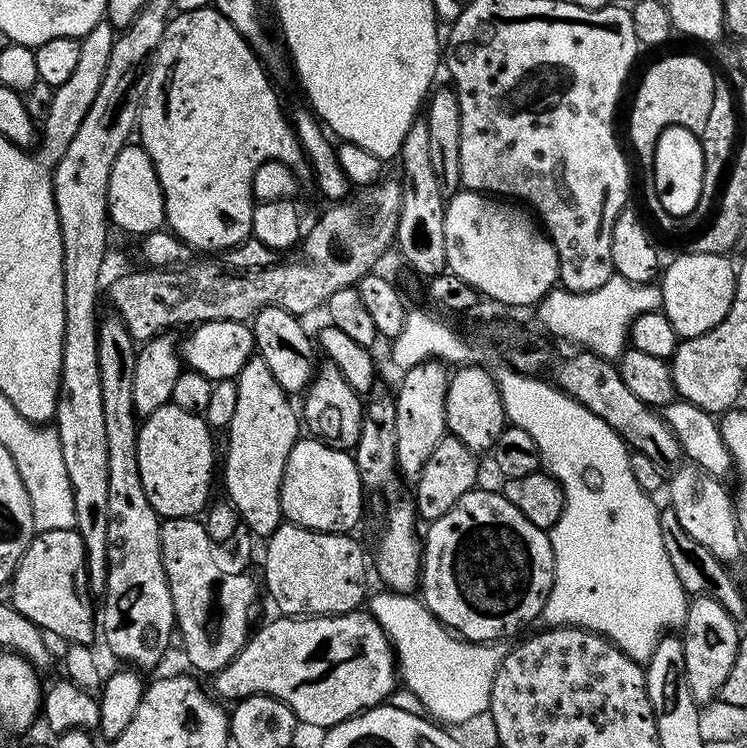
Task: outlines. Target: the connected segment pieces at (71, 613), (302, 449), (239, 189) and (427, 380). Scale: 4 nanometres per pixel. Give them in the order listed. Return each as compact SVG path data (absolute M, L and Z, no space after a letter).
M75 528L66 530L46 530L45 532L36 532L33 535L30 546L22 554L18 562L16 571L13 572L10 581L10 603L13 608L30 622L34 622L45 633L53 632L56 636L61 636L64 642L71 644L93 643L92 639L98 636L98 612L92 609L93 593L88 587L88 563L86 562L86 550L82 538L76 532Z
M312 439L297 440L286 458L280 491L284 520L299 524L301 528L312 528L316 532L351 533L364 512L366 495L353 453L323 439Z
M211 6L189 12L176 12L169 19L166 30L162 34L162 42L155 50L154 59L150 64L151 68L152 73L148 76L148 89L144 92L144 109L139 109L138 112L138 140L154 162L154 170L158 174L158 182L164 195L164 214L167 227L193 249L205 248L208 252L220 254L227 249L236 248L252 235L252 210L254 207L252 179L254 178L254 170L258 170L258 166L262 166L266 160L280 161L289 167L296 168L305 159L304 149L300 146L300 139L296 137L286 112L284 116L283 110L280 109L280 100L276 97L275 90L272 89L273 81L260 57L252 51L246 42L246 38L242 38L242 34L238 34L238 30L234 30L231 22L217 8Z
M424 360L418 366L407 369L400 380L400 389L394 392L396 413L394 414L396 433L398 434L398 454L396 467L399 475L415 482L420 476L422 466L426 466L434 446L442 442L448 432L446 422L446 390L450 372L441 361Z

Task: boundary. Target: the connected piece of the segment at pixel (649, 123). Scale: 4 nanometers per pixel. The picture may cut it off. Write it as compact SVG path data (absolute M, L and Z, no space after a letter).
M664 56L645 70L628 116L628 136L636 147L641 169L648 165L650 152L658 150L658 138L670 126L682 126L697 134L706 126L717 79L717 73L712 73L711 66L700 56Z

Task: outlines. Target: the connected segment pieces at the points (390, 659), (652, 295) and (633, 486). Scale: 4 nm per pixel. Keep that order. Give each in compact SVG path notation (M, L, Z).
M357 610L354 612L342 612L338 616L285 616L283 614L275 617L269 624L264 624L260 629L253 631L248 637L248 641L241 648L235 658L226 665L220 672L215 673L216 680L215 695L224 702L235 702L243 700L245 696L272 696L276 700L281 700L283 704L288 704L290 710L296 715L297 721L301 725L309 724L312 728L327 730L333 728L335 724L340 724L344 720L349 720L351 716L356 716L359 712L364 712L368 708L374 708L377 704L383 704L387 701L389 694L396 691L398 687L398 665L396 663L396 653L392 646L392 641L382 630L382 626L371 612L367 610Z
M613 274L606 286L598 286L593 292L570 292L563 286L553 288L538 305L539 327L549 337L565 336L581 349L616 358L629 343L632 323L647 312L657 311L661 304L660 290L655 283L635 284Z
M504 366L504 369L498 372L500 397L504 403L504 415L507 423L513 428L526 430L526 434L533 436L534 442L538 442L543 467L552 473L552 477L559 484L564 485L562 518L558 518L558 522L550 529L552 549L556 559L556 577L552 583L552 593L548 596L548 601L544 603L542 620L545 621L543 623L548 626L589 628L592 632L596 632L598 635L612 641L613 644L618 645L631 660L646 662L654 654L660 639L683 625L685 618L688 616L688 605L690 603L690 597L684 591L682 582L678 582L678 574L674 574L674 566L670 566L670 557L666 555L666 546L662 542L662 526L660 525L661 509L656 508L655 502L652 501L655 499L649 493L644 492L642 486L638 486L638 481L630 470L630 449L624 443L622 437L609 424L602 422L602 418L598 418L598 414L586 410L586 406L582 406L573 396L568 396L565 392L561 392L555 383L545 380L539 375L517 372L508 366Z

